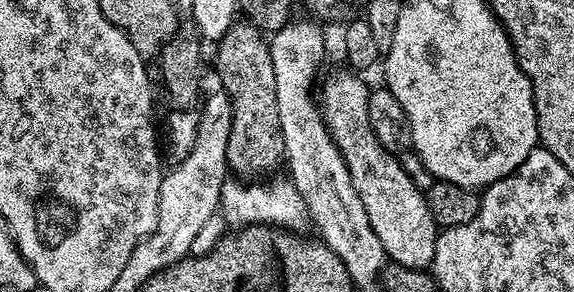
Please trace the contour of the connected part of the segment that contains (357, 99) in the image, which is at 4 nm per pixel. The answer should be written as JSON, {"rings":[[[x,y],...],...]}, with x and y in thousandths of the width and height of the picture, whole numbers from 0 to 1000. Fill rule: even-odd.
{"rings":[[[599,243],[577,250],[566,291],[561,301],[557,291],[556,366],[570,445],[611,596],[611,637],[618,637],[618,664],[625,664],[625,692],[632,692],[632,719],[639,719],[634,764],[650,791],[652,815],[664,832],[683,901],[746,921],[758,884],[765,784],[758,747],[751,747],[735,634],[726,634],[713,606],[711,582],[692,551],[697,545],[674,517],[660,473],[653,473],[653,445],[646,445],[646,404],[639,390],[645,291],[636,291],[620,243]]]}

